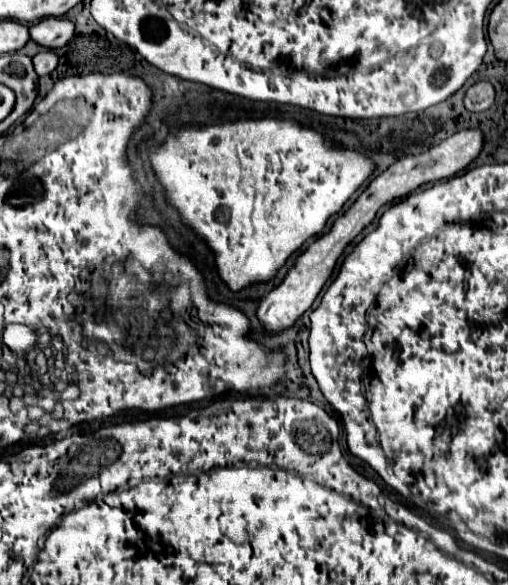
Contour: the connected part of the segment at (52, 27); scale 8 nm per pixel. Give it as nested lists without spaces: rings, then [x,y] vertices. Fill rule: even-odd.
[[[51,17],[51,19],[41,19],[39,23],[31,25],[29,35],[31,35],[31,41],[35,41],[37,45],[45,49],[61,49],[73,39],[75,27],[67,19]]]

